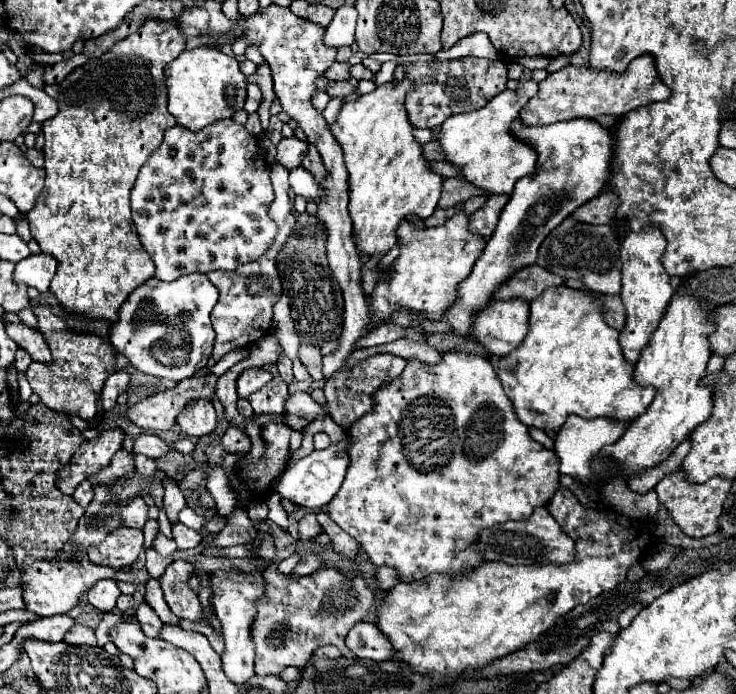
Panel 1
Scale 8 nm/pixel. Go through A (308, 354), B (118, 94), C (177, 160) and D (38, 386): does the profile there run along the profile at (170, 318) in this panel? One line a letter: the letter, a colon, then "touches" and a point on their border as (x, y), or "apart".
A: apart
B: touches (127, 297)
C: touches (179, 277)
D: touches (114, 348)

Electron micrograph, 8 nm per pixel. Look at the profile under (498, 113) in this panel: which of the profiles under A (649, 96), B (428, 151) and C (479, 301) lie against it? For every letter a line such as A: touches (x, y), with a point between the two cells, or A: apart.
A: touches (528, 100)
B: touches (439, 148)
C: touches (530, 147)

